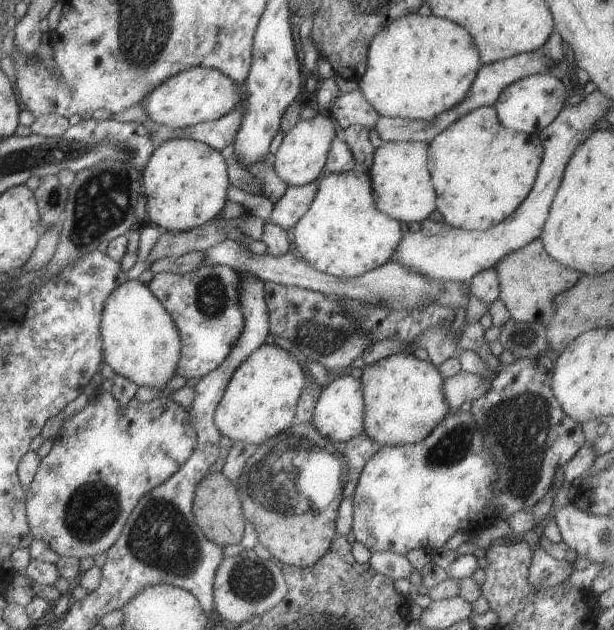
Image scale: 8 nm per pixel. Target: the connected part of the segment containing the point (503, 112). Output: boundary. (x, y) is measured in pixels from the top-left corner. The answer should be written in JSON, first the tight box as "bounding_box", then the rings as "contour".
{"bounding_box":[493,74,566,135],"contour":[[[533,74],[508,85],[493,104],[499,123],[515,133],[538,135],[563,109],[566,103],[566,87],[552,74]]]}

